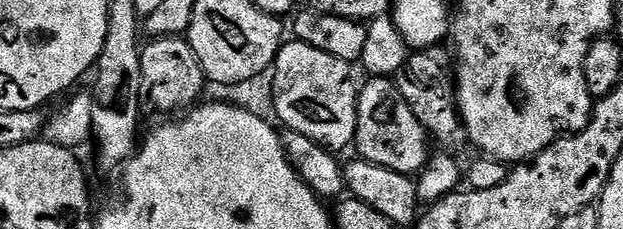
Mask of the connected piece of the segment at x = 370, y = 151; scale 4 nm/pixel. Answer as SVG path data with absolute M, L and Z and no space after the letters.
M373 77L368 81L370 83L362 86L357 93L356 154L370 163L404 175L412 176L420 172L431 155L431 150L425 144L425 127L415 119L392 78Z

